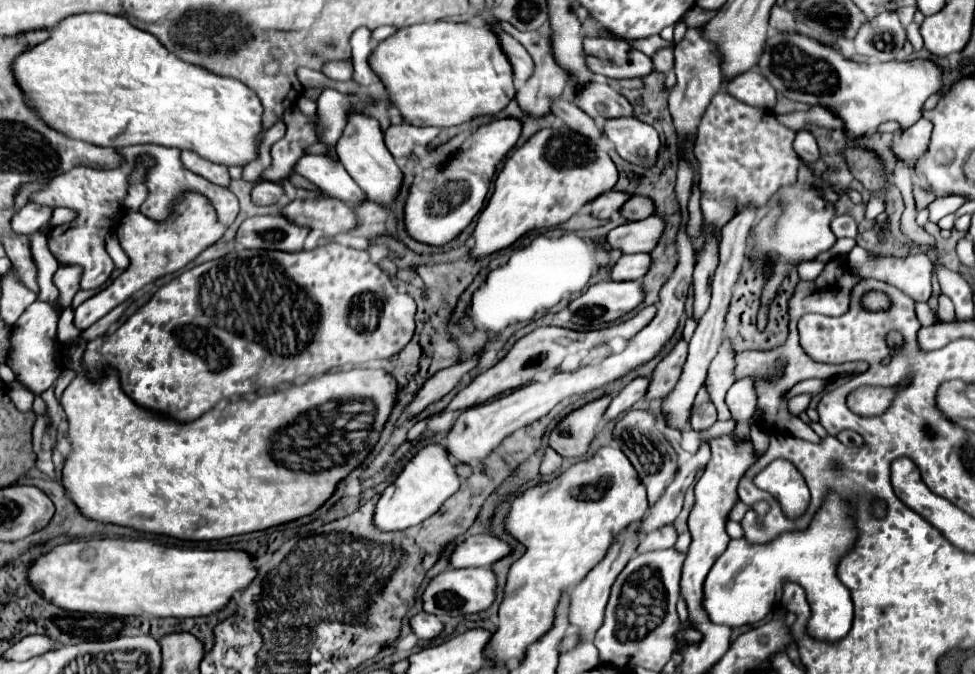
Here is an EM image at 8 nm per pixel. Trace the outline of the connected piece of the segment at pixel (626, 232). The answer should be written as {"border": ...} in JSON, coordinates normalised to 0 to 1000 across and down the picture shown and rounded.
{"border":[[[666,320],[655,329],[633,335],[623,347],[623,359],[627,368],[639,371],[639,377],[668,374],[674,368],[676,356],[680,353],[680,344],[682,344],[682,323]]]}

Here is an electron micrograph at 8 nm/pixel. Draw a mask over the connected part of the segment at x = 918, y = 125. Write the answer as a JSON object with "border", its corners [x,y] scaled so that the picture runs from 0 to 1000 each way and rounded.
{"border":[[[951,175],[941,178],[936,187],[932,187],[930,193],[926,193],[916,211],[916,228],[918,237],[922,240],[930,240],[932,246],[938,246],[938,240],[951,226],[953,220],[953,208],[955,208],[955,196],[957,196],[957,184]]]}

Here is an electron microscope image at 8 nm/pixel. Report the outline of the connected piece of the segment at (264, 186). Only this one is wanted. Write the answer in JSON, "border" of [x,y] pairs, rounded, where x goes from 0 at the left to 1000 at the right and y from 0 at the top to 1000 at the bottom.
{"border":[[[264,270],[259,276],[259,300],[268,306],[278,306],[284,303],[290,291],[290,279],[280,270]]]}

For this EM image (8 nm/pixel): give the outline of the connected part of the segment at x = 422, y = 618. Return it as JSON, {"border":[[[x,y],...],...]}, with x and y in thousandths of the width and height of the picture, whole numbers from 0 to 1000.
{"border":[[[432,908],[432,911],[428,911],[428,914],[422,917],[422,932],[424,932],[424,938],[432,950],[444,950],[444,947],[448,947],[448,944],[454,941],[456,926],[446,911]]]}

